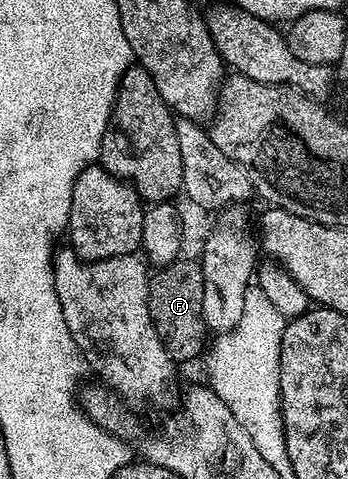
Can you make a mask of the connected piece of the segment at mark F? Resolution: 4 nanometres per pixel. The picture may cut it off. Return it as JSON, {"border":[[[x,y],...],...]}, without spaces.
{"border":[[[181,257],[175,263],[159,268],[148,281],[148,308],[152,325],[156,328],[166,353],[170,353],[173,361],[180,365],[187,359],[196,359],[199,355],[201,358],[206,347],[206,328],[202,317],[203,280],[199,262],[192,260],[191,263],[187,257]]]}

